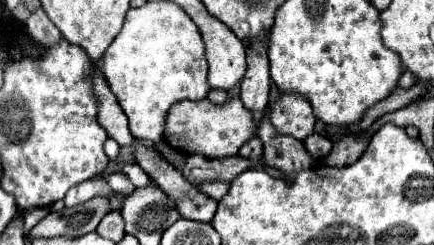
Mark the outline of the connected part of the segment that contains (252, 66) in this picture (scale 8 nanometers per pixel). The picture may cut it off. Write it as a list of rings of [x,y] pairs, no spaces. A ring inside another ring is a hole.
[[[251,41],[247,49],[247,73],[241,81],[241,101],[247,109],[251,109],[257,127],[269,103],[269,89],[271,77],[269,77],[267,47],[259,41]]]

